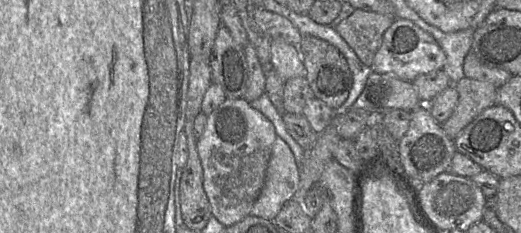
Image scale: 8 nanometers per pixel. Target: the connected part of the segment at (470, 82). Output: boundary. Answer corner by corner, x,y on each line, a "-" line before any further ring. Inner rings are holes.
463,77
455,85
458,104
442,128
450,139
471,123
481,112
496,104
498,87
494,84

